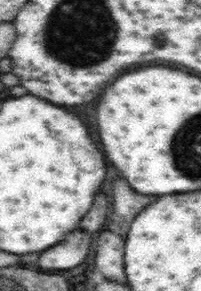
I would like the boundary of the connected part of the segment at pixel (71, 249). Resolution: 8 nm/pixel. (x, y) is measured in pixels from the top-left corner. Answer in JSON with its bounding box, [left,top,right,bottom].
[38,230,91,270]

